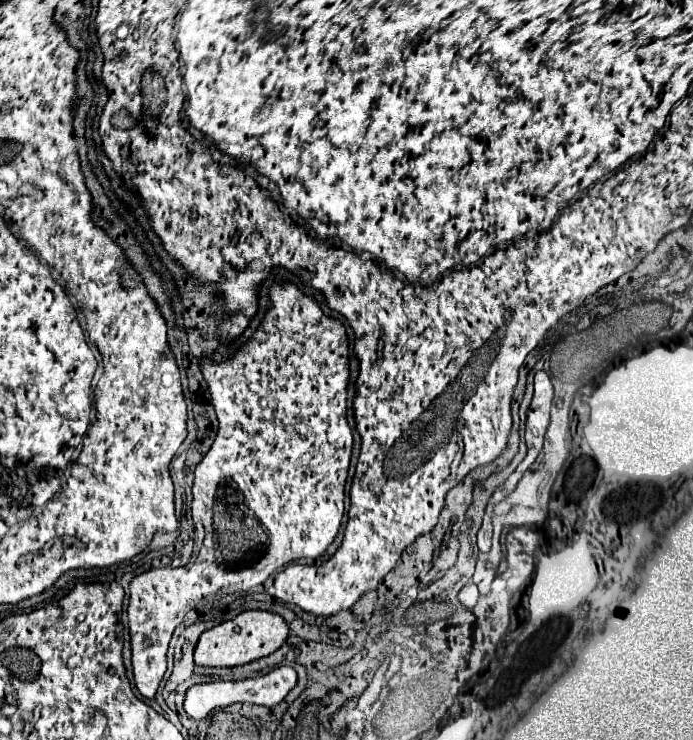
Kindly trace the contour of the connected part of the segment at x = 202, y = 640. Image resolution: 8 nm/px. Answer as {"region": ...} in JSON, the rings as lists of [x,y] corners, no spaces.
{"region":[[[243,611],[231,621],[225,621],[209,631],[205,631],[199,637],[199,643],[195,647],[195,663],[207,665],[207,667],[235,667],[245,665],[251,661],[257,661],[261,657],[267,657],[275,653],[287,639],[289,627],[285,619],[271,611]]]}

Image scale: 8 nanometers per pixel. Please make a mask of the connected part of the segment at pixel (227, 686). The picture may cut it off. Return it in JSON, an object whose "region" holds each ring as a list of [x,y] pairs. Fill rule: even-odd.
{"region":[[[277,667],[267,675],[259,675],[255,679],[243,679],[243,681],[213,681],[203,685],[193,685],[185,693],[185,711],[193,719],[201,721],[205,719],[213,709],[227,707],[231,703],[255,703],[263,707],[273,707],[285,699],[285,695],[295,687],[297,673],[293,667]]]}

